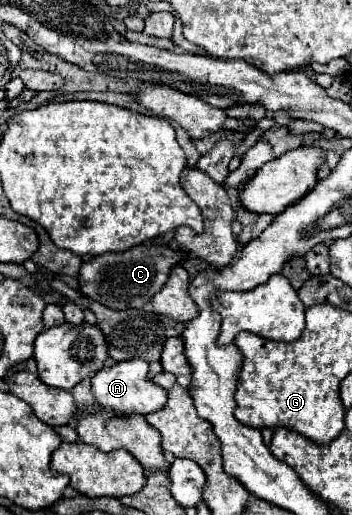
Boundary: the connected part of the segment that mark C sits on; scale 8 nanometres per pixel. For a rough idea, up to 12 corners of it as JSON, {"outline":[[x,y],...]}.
{"outline":[[137,245],[79,269],[79,291],[109,309],[143,309],[181,252]]}

